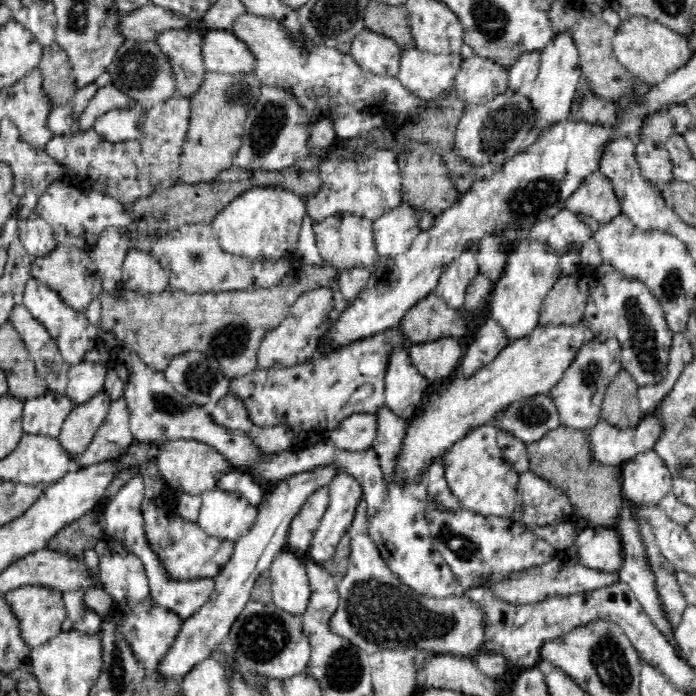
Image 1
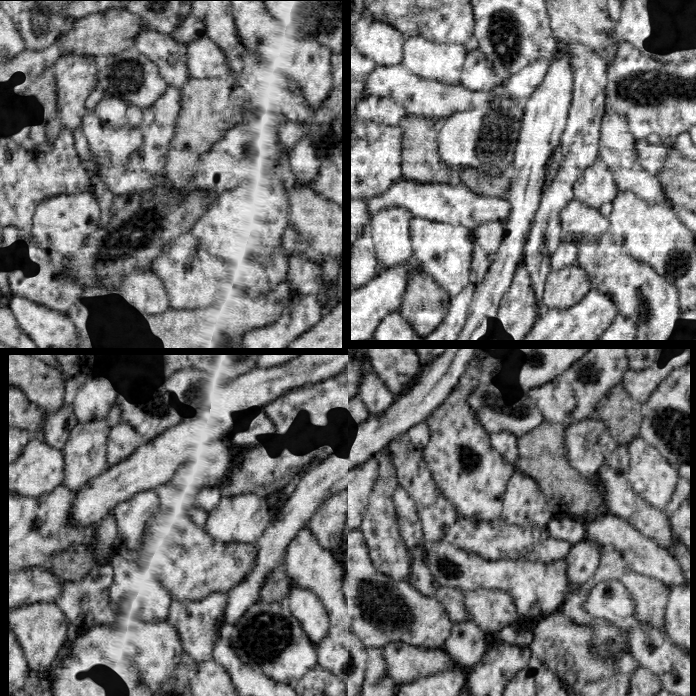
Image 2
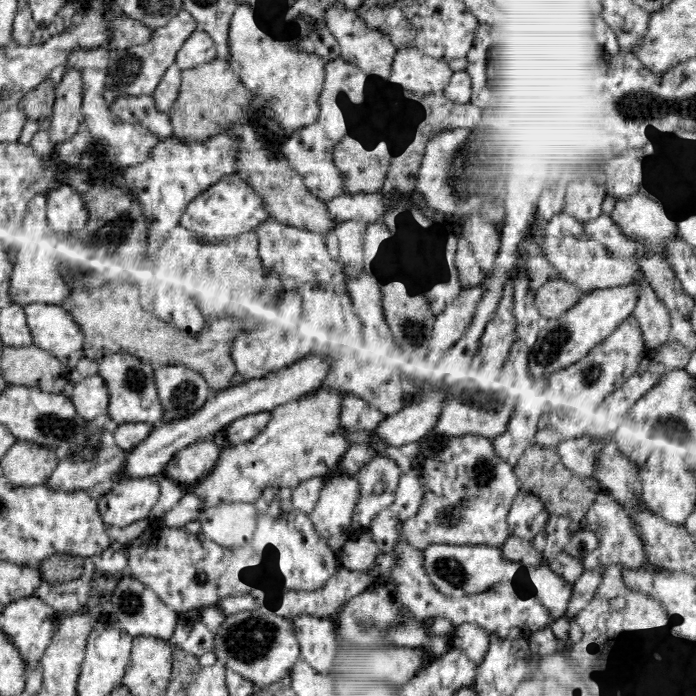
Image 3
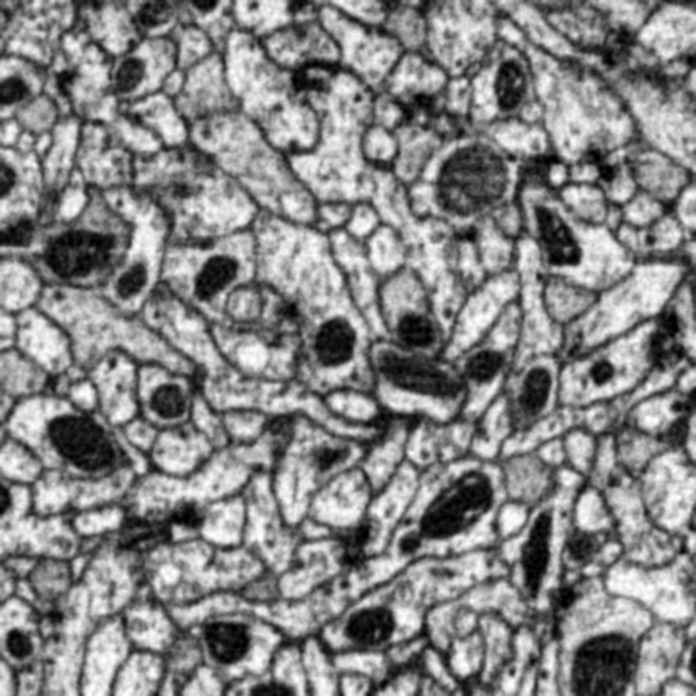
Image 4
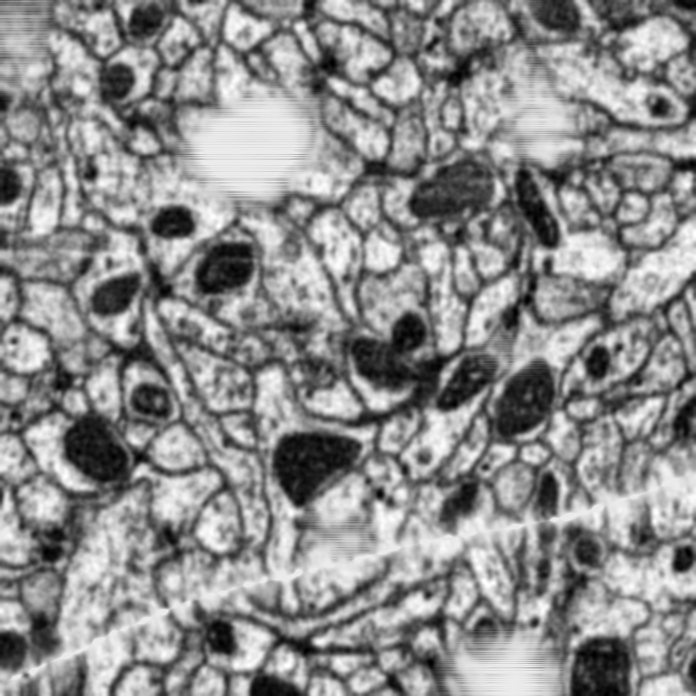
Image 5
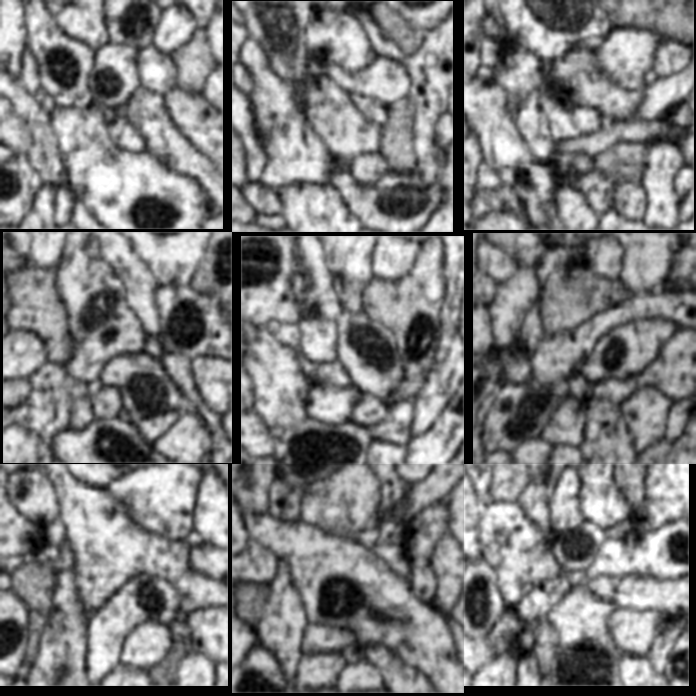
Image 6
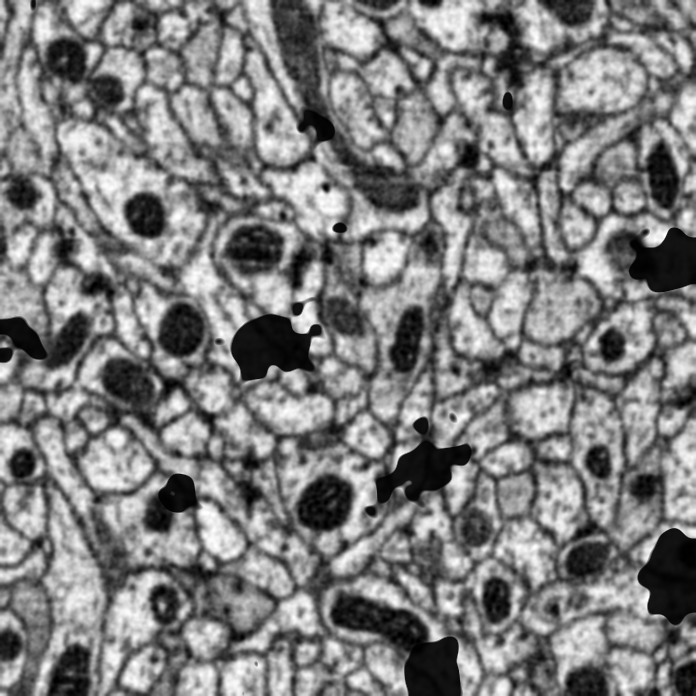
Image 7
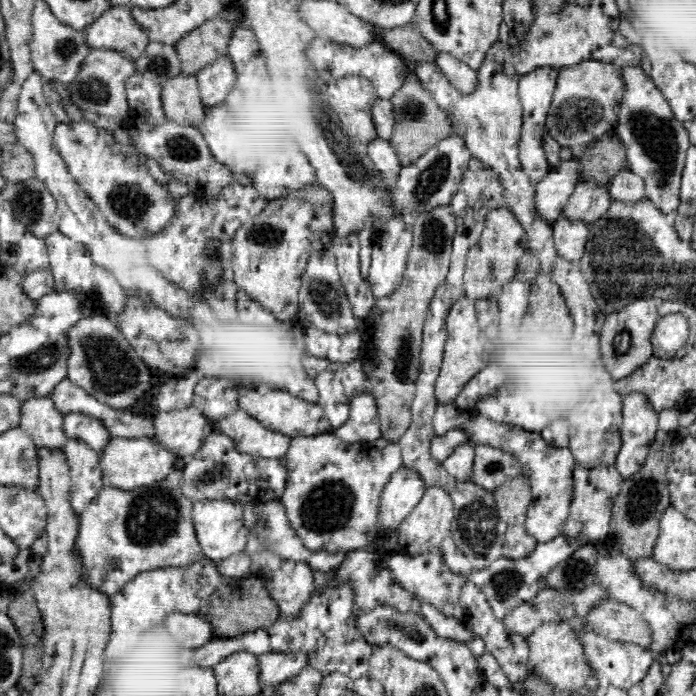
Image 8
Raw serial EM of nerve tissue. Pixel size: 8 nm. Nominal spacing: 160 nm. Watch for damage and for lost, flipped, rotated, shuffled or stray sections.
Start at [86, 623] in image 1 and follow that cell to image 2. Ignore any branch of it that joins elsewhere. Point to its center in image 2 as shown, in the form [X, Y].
[85, 602]

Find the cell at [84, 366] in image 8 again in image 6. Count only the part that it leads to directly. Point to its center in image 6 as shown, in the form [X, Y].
[145, 388]

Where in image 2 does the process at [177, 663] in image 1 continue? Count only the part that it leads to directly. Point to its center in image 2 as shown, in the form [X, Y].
[546, 114]

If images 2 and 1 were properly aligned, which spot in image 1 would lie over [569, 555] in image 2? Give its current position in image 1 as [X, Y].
[574, 560]

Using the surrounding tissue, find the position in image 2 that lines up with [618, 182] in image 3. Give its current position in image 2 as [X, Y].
[628, 171]

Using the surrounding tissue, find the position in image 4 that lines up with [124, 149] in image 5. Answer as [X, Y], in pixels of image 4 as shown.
[129, 147]

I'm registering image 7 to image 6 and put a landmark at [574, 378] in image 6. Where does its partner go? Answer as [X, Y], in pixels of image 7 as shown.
[566, 378]

